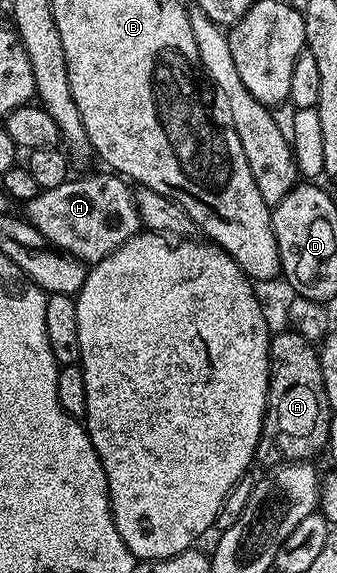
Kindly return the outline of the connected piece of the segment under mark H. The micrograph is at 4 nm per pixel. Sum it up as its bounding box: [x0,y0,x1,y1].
[22,172,142,267]

